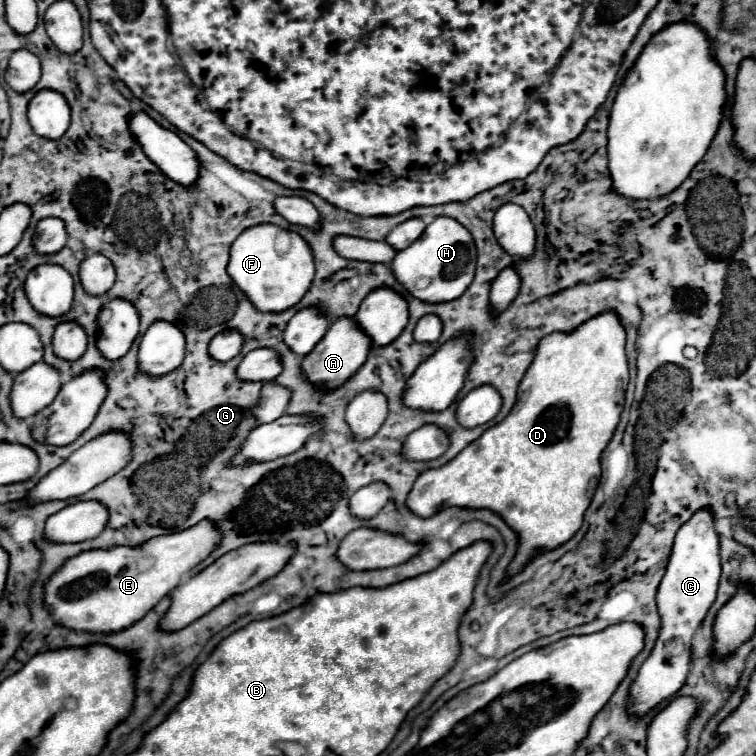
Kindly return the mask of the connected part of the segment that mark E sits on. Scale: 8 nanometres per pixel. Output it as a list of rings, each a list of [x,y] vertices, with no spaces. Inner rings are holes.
[[[198,523],[186,531],[152,537],[138,547],[88,549],[64,561],[50,575],[44,585],[44,603],[60,627],[106,635],[116,633],[140,621],[162,597],[176,589],[200,559],[212,553],[212,547],[216,547],[216,531],[208,523]]]

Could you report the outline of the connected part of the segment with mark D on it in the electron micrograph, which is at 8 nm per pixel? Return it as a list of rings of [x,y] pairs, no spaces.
[[[612,311],[588,319],[572,333],[546,335],[538,343],[534,361],[518,385],[516,405],[506,419],[484,431],[480,439],[472,441],[444,467],[424,471],[406,499],[408,511],[422,519],[432,517],[446,507],[494,511],[518,535],[518,551],[506,567],[504,581],[520,573],[540,553],[566,543],[582,525],[584,511],[588,509],[600,479],[600,453],[612,439],[620,421],[628,385],[624,343],[624,327],[620,327],[620,321]]]

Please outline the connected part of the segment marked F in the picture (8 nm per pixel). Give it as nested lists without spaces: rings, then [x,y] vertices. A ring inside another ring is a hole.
[[[264,223],[242,231],[230,247],[228,275],[238,289],[250,299],[250,303],[262,313],[280,313],[294,307],[314,279],[314,259],[308,251],[308,243],[294,231]]]

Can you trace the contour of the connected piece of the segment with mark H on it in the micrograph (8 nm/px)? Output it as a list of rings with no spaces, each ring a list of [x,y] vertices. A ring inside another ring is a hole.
[[[436,217],[430,225],[426,225],[420,239],[396,253],[388,267],[392,269],[396,281],[402,283],[412,297],[424,303],[446,303],[458,299],[472,283],[476,269],[476,245],[468,229],[456,223],[456,219]],[[418,279],[428,279],[428,285],[424,289],[418,289]]]

